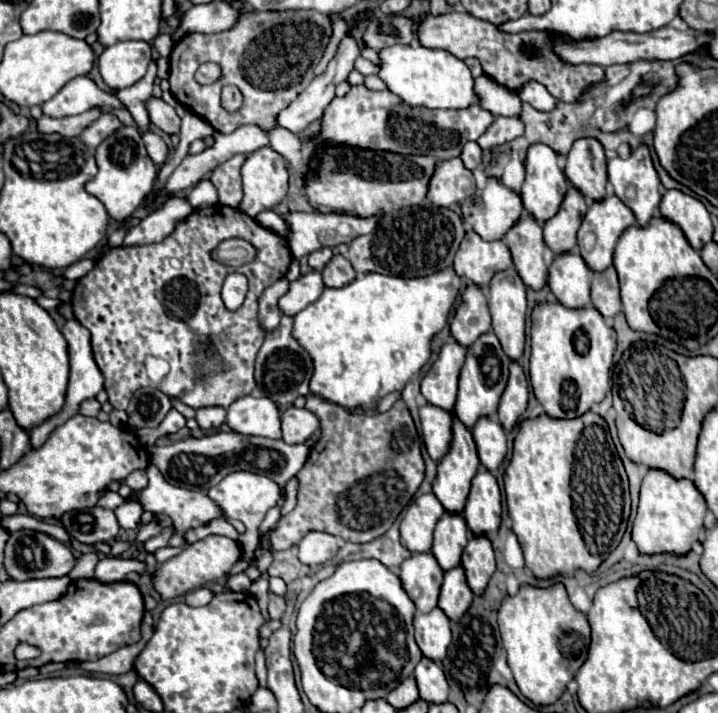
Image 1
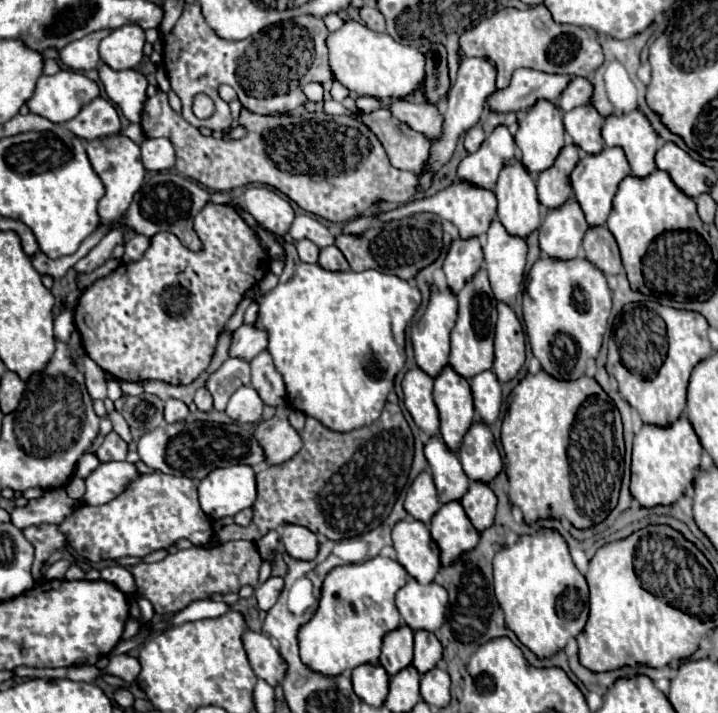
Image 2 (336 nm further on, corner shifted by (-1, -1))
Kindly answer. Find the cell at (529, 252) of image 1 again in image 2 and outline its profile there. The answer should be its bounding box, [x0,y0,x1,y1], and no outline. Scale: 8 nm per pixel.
[494,163,540,239]

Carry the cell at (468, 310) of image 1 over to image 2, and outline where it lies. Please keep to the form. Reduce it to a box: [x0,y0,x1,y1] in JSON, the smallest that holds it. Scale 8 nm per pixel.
[444,239,484,295]

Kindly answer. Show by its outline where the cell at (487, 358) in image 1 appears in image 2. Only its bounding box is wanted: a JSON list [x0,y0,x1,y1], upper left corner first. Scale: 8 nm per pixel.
[450,269,496,377]

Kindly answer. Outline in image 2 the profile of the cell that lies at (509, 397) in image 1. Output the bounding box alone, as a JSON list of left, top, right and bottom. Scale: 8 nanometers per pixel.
[494,303,526,383]

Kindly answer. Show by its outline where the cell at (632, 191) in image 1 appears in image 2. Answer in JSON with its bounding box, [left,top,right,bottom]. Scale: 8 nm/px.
[602,109,660,177]

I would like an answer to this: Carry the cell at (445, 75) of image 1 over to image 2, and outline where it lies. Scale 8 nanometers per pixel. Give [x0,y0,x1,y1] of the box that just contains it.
[328,21,426,99]

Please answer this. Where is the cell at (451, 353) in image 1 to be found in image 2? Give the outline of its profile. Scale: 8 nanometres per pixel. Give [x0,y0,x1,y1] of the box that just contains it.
[412,289,458,379]

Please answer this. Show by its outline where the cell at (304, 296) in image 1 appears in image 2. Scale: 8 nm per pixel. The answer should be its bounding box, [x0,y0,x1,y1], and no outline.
[230,323,268,361]

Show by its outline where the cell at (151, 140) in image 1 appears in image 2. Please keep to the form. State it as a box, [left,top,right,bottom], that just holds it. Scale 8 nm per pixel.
[142,139,176,171]

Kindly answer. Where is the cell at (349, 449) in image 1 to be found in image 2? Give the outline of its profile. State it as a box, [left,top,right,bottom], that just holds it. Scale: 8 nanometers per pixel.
[240,403,414,541]

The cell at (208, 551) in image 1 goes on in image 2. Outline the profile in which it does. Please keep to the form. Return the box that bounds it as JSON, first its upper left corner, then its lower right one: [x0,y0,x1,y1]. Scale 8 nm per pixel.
[132,541,262,613]

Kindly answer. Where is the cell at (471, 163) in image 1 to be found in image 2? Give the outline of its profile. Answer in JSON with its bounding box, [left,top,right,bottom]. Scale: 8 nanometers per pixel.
[388,101,444,139]

